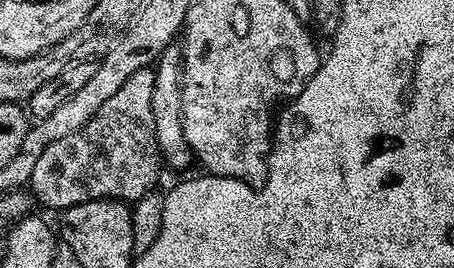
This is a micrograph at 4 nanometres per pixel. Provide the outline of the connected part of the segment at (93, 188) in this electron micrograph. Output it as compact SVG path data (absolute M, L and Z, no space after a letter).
M151 67L138 70L138 74L130 74L122 85L122 90L114 94L114 98L106 101L106 106L86 122L81 132L70 134L70 138L58 138L50 146L42 150L34 165L34 174L30 185L31 195L37 205L45 204L48 208L63 210L70 206L78 206L91 200L123 200L135 202L157 187L156 179L162 169L160 147L156 141L154 130L154 110L150 106L154 94L154 71Z

